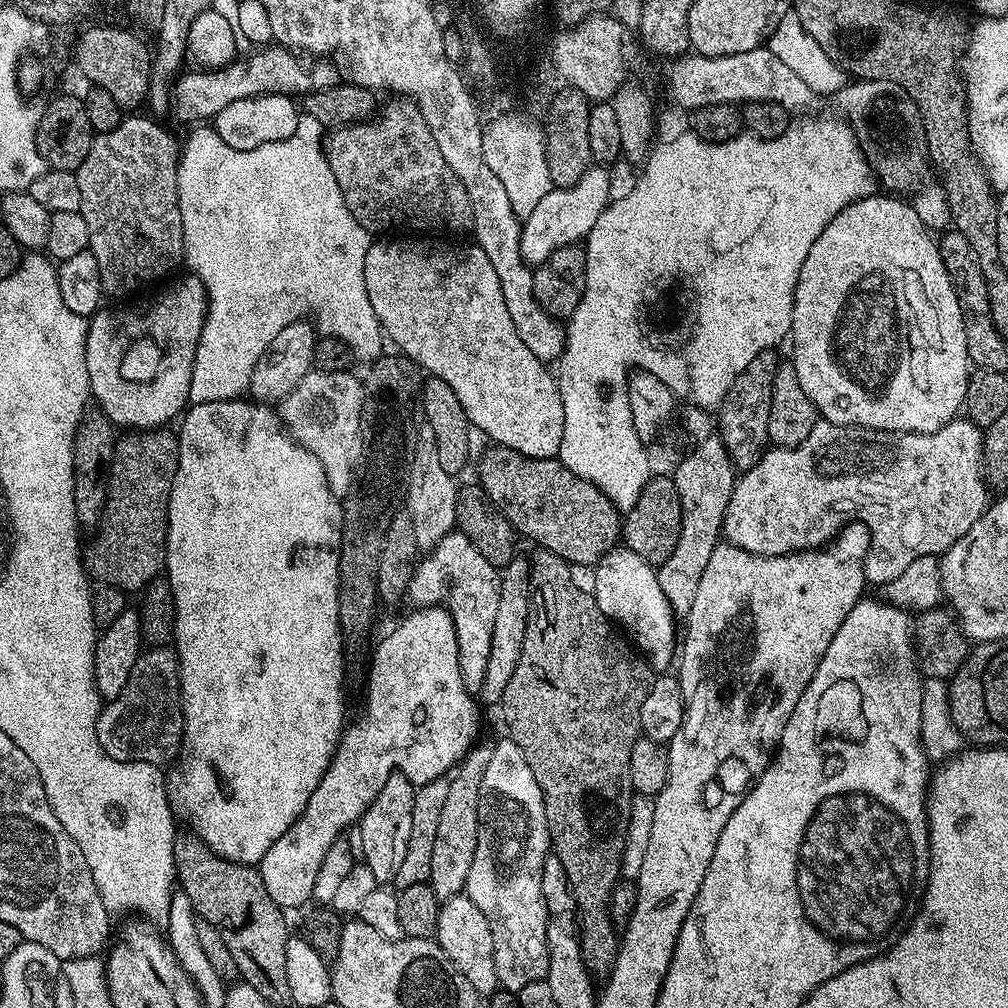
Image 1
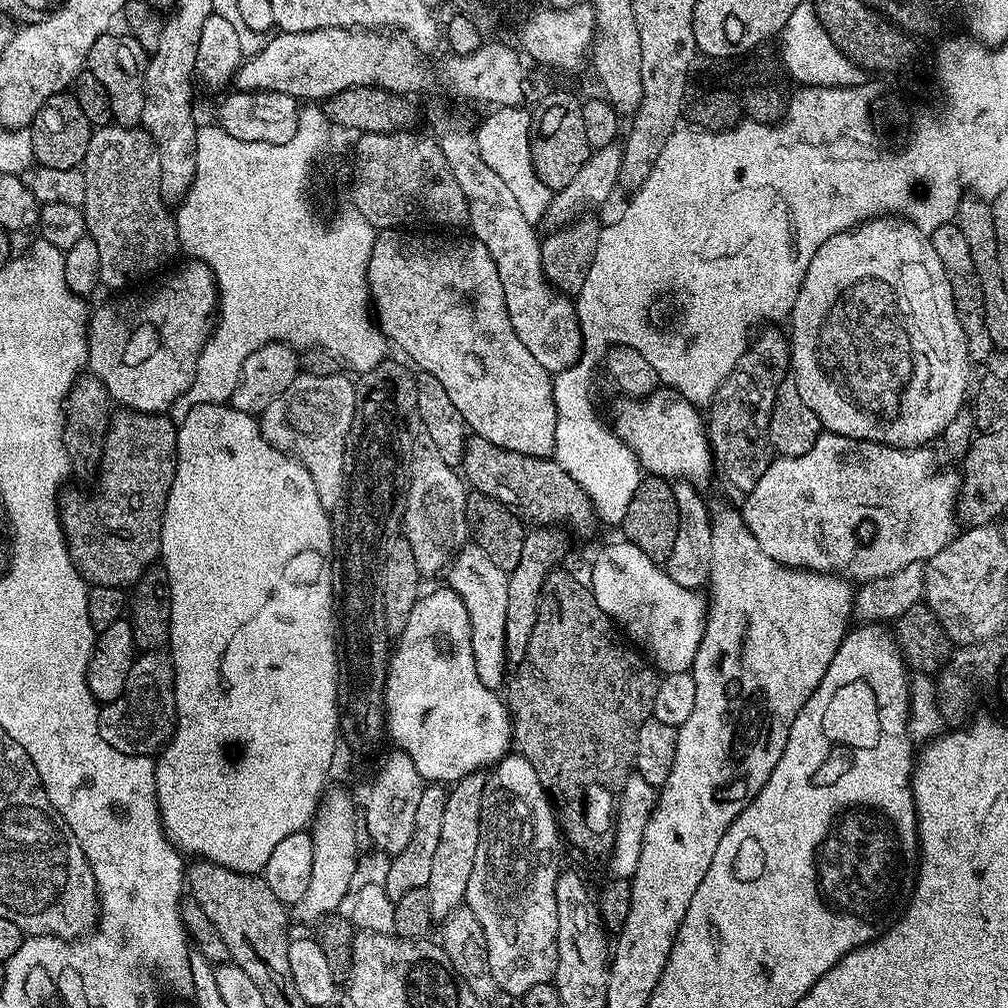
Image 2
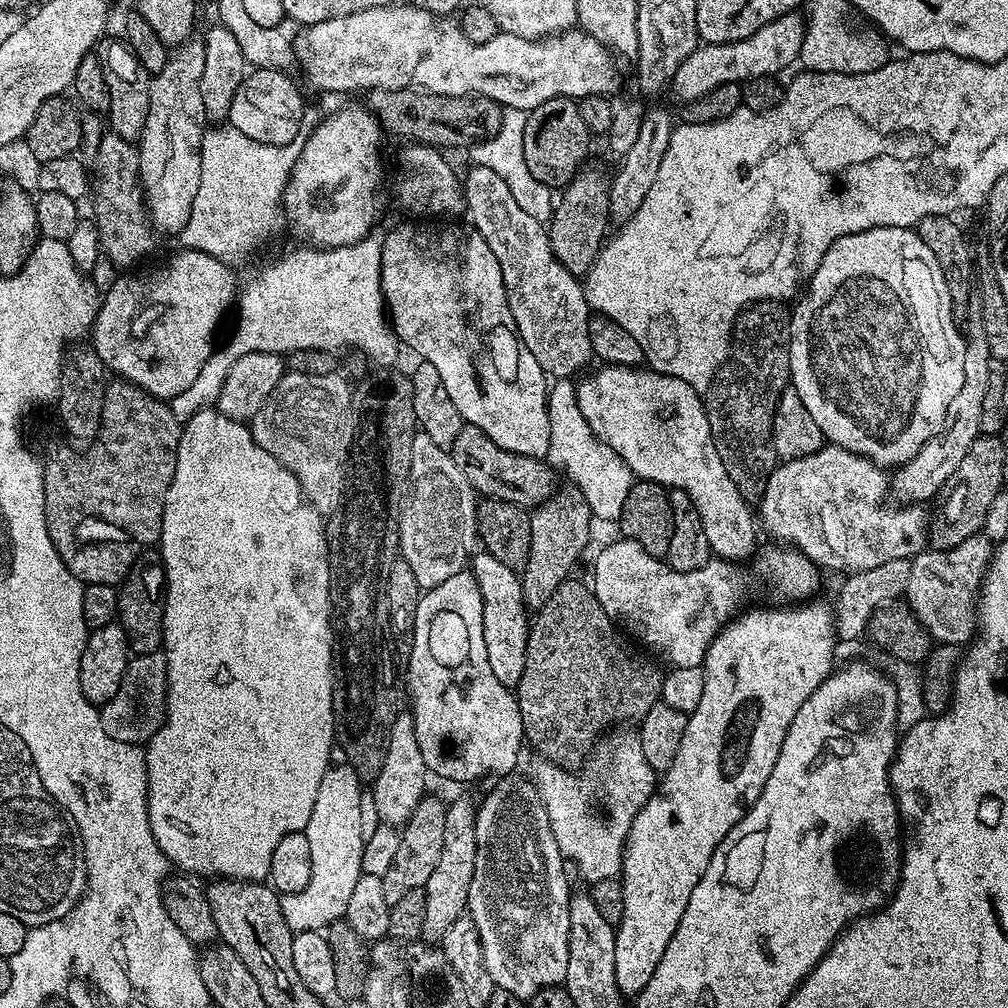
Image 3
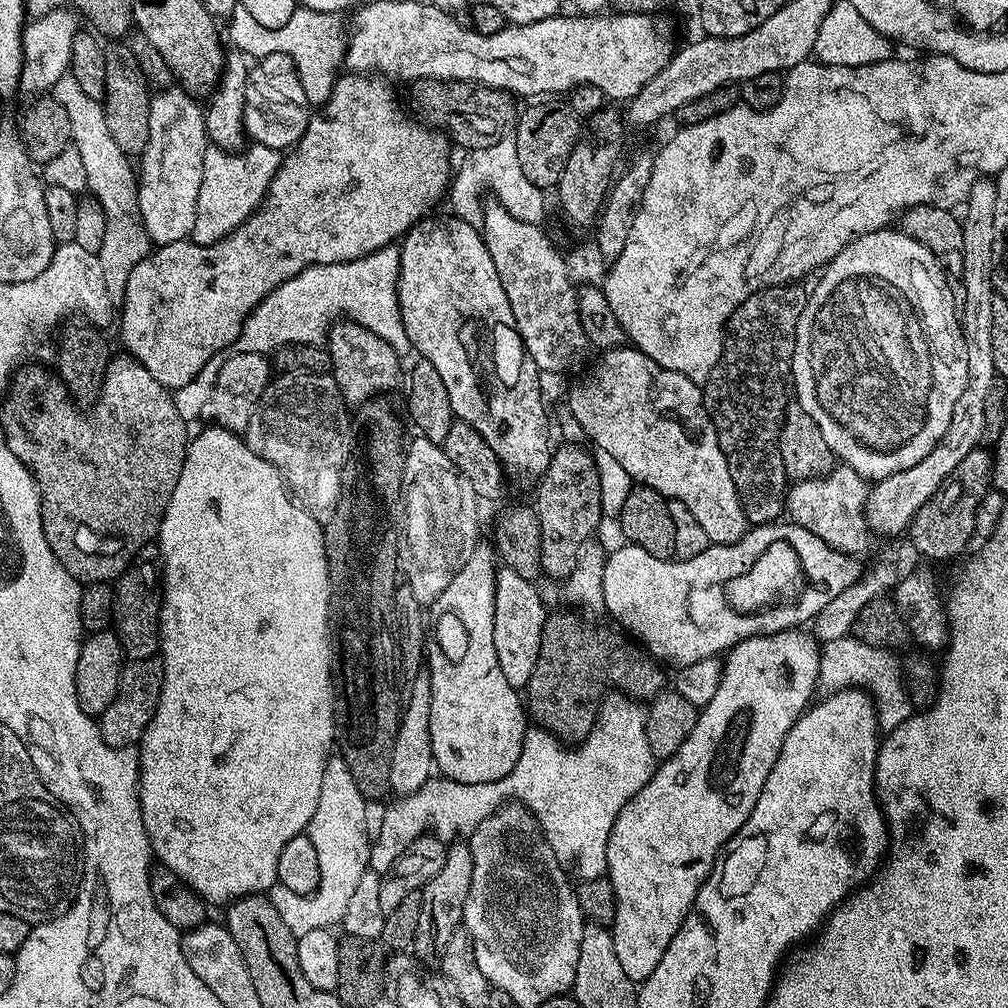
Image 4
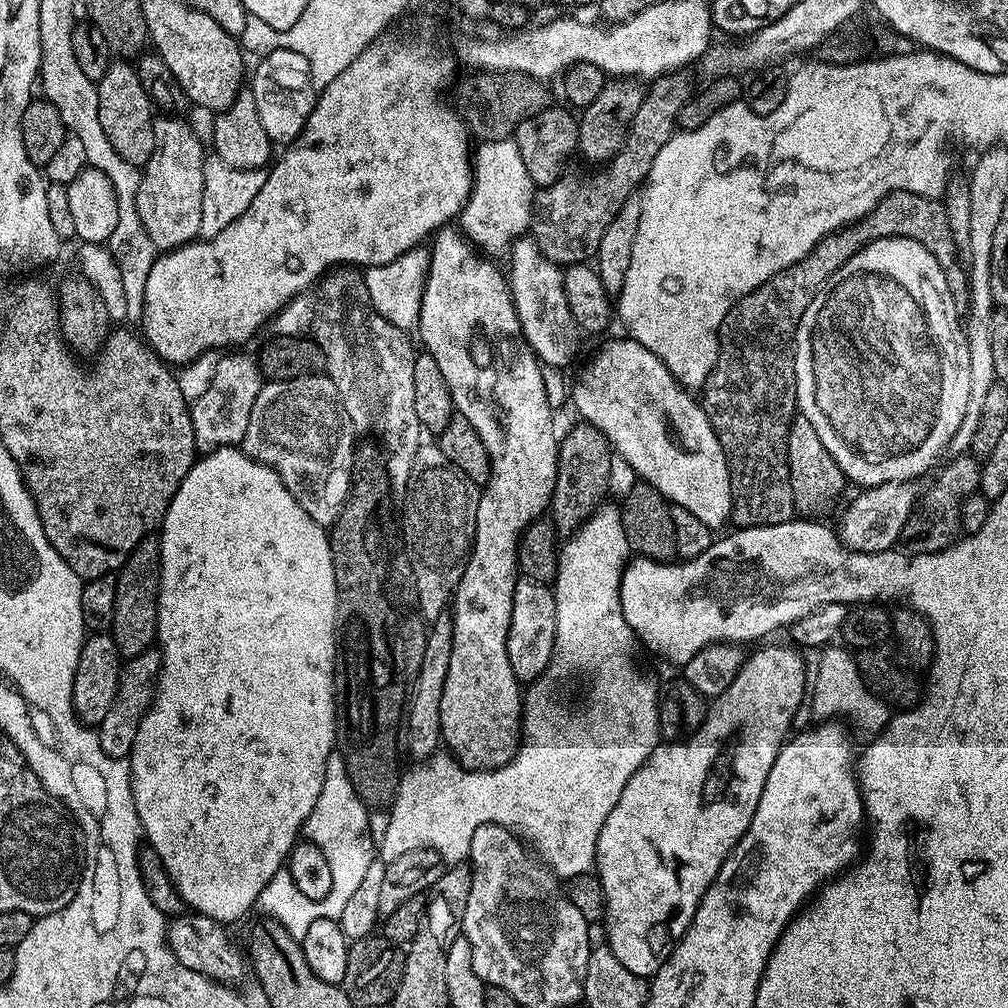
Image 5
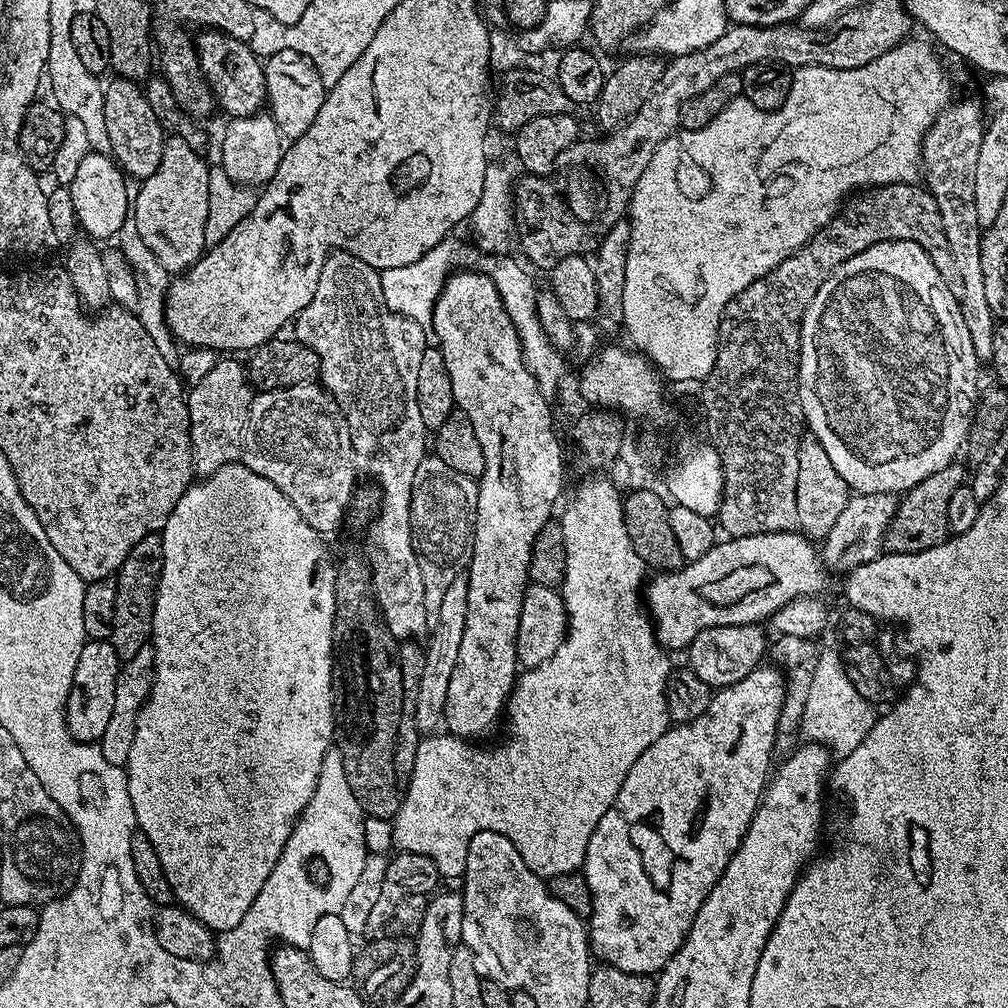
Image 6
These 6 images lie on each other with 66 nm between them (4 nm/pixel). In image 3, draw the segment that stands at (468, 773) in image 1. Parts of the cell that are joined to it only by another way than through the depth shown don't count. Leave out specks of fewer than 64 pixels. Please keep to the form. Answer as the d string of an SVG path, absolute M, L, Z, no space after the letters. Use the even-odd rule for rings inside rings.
M464 796L446 807L446 830L442 841L442 855L430 873L430 882L422 885L426 894L426 915L422 921L420 940L433 946L454 926L459 916L465 915L470 894L470 882L474 878L474 862L478 858L478 834L476 833L477 801Z

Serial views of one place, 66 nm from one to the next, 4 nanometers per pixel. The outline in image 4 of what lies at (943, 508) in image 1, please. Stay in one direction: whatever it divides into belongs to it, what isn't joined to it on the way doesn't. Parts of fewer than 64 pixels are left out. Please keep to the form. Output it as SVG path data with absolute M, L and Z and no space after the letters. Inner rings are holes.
M843 466L833 467L823 476L814 476L810 480L797 480L786 492L786 516L792 524L810 530L822 542L839 552L847 552L849 556L859 557L860 552L868 548L870 529L864 519L864 504L868 501L870 484L854 470Z

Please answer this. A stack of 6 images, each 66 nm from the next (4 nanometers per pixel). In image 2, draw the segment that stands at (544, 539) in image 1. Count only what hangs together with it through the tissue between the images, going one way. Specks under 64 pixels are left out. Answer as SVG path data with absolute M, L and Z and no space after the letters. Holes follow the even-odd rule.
M472 434L464 447L462 475L471 491L502 502L529 525L573 528L580 536L592 532L594 511L591 498L554 458L518 454Z

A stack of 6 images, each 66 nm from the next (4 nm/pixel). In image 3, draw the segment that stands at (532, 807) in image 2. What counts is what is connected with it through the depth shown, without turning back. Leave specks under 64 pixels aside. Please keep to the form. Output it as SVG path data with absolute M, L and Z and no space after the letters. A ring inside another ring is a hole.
M500 778L488 792L488 797L479 801L476 809L476 833L478 834L478 858L474 862L474 878L470 882L467 915L472 917L474 926L478 926L478 938L482 938L482 958L486 962L486 970L490 970L490 978L498 988L508 990L518 999L527 1001L538 990L563 985L566 978L566 962L568 961L568 939L570 938L570 891L568 892L568 876L564 873L566 861L560 855L558 842L554 842L554 834L550 830L550 818L546 814L546 806L536 792L535 783L531 779Z

